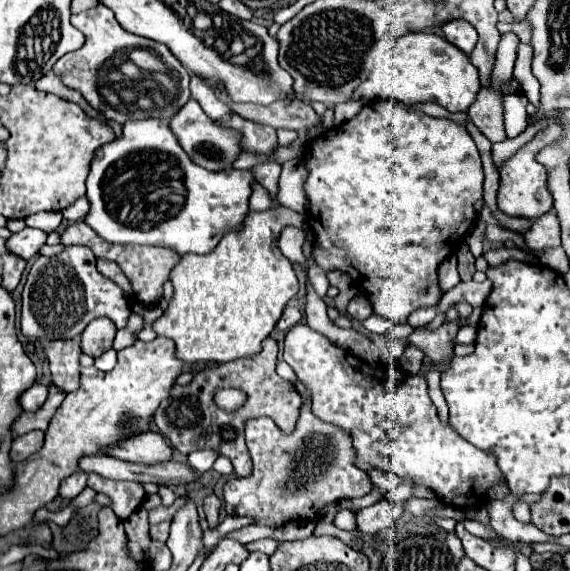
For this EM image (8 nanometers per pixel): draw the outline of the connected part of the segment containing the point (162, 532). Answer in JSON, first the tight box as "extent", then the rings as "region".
{"extent":[150,520,171,543],"region":[[[165,520],[159,525],[150,526],[151,538],[165,543],[169,537],[170,525],[171,521]]]}

